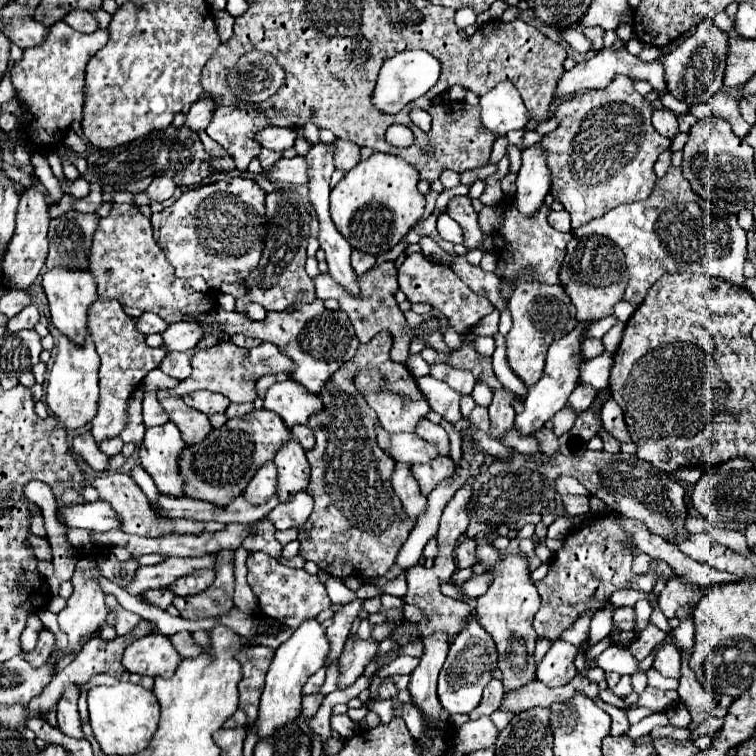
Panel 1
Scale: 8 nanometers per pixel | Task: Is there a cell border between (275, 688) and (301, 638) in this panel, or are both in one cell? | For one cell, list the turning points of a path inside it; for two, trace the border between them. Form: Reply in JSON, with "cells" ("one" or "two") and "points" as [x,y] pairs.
{"cells":"one","points":[[283,673]]}

